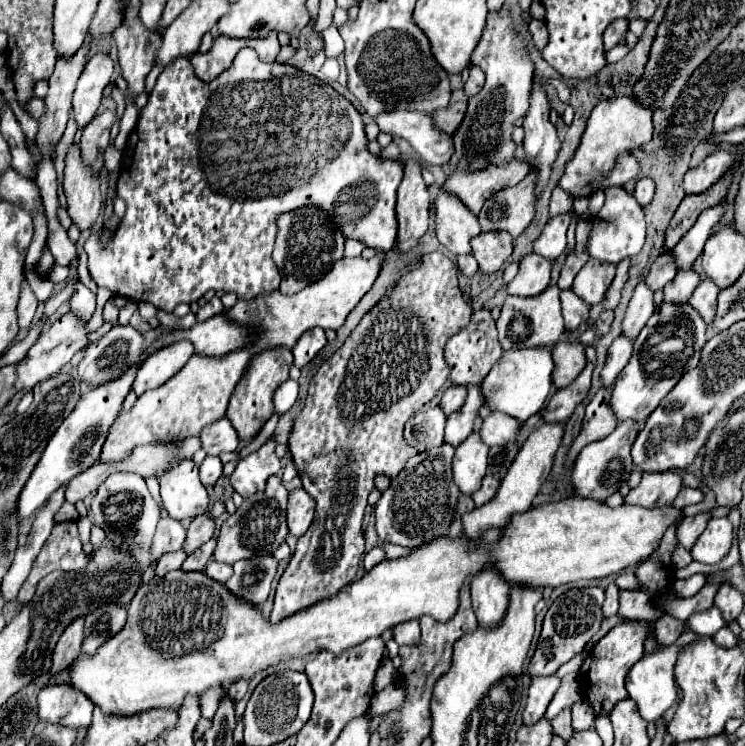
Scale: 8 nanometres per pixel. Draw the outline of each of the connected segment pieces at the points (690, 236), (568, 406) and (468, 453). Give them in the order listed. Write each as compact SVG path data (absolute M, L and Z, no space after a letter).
M724 202L704 210L694 222L694 226L680 240L680 244L674 246L674 260L678 268L692 268L694 260L702 254L702 248L712 234L712 226L722 218L722 212L724 212Z
M588 362L586 368L580 372L580 376L562 390L556 390L556 394L550 398L548 406L542 410L544 422L566 422L568 416L576 410L576 406L586 398L590 390L590 378L592 378L594 364Z
M472 432L466 438L466 442L462 442L456 448L452 470L454 470L454 482L458 484L462 494L472 494L478 490L488 468L486 456L488 446L482 444L482 438L476 432Z

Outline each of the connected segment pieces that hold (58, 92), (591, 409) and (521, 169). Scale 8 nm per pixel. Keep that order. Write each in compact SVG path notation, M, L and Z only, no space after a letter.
M90 34L86 36L82 48L70 60L58 60L50 76L50 90L46 96L46 116L40 120L40 130L36 142L42 152L50 154L50 144L58 142L66 130L66 122L72 110L72 94L90 54Z
M602 388L590 400L590 404L586 406L586 414L584 414L584 420L582 420L582 430L580 430L578 438L574 440L570 452L568 452L568 460L566 460L568 466L574 462L574 458L580 454L580 450L586 444L608 436L614 430L614 426L618 424L614 412L610 408L610 396L612 396L612 390Z
M512 160L502 168L492 164L478 172L454 172L448 176L442 188L458 196L458 200L462 200L462 204L466 204L470 212L478 214L482 204L492 194L518 184L520 180L526 178L526 174L528 174L528 166L524 164L524 160Z

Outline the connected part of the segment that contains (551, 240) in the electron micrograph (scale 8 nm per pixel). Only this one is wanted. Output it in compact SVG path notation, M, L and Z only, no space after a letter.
M558 214L548 220L540 238L534 242L534 252L546 260L556 260L566 250L566 230L570 224L570 214Z

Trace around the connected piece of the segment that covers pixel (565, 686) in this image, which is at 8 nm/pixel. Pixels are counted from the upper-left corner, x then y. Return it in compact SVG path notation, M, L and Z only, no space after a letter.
M566 674L562 678L562 684L556 692L556 696L552 698L548 710L546 710L546 718L552 720L554 716L558 716L564 708L570 708L574 702L578 702L580 698L580 686L578 686L578 676L576 674Z

